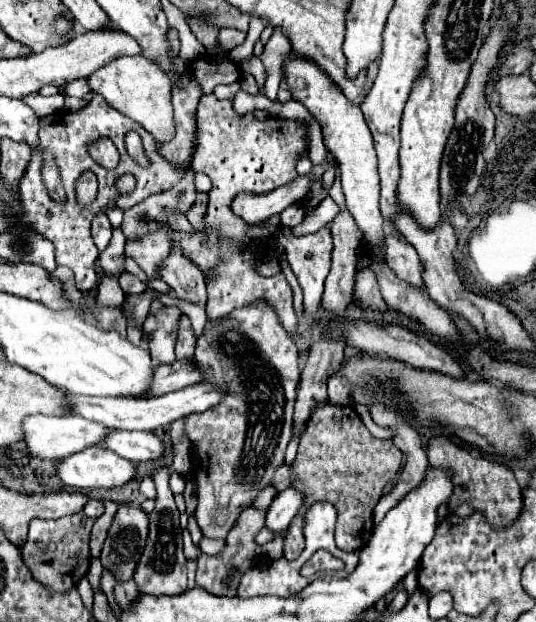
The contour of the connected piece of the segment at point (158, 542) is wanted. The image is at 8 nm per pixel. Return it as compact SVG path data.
M157 468L151 474L157 488L157 506L149 514L149 538L147 546L137 562L133 580L137 582L141 592L151 594L177 594L187 590L187 570L185 570L185 554L181 544L181 528L179 528L179 510L173 500L173 492L169 488L169 468Z

